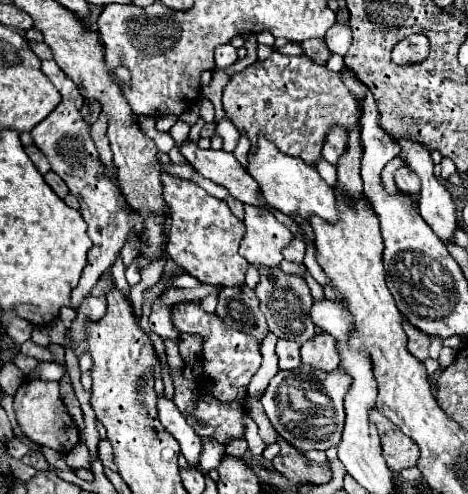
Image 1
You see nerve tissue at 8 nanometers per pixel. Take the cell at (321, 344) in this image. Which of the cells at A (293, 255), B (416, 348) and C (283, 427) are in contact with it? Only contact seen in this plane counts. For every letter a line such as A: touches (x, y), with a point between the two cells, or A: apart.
A: apart
B: apart
C: touches (319, 369)

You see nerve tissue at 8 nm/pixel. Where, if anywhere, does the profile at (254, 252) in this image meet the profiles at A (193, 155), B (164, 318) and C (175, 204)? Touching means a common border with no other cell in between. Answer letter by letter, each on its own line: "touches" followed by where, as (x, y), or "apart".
A: touches (255, 205)
B: apart
C: touches (240, 244)

